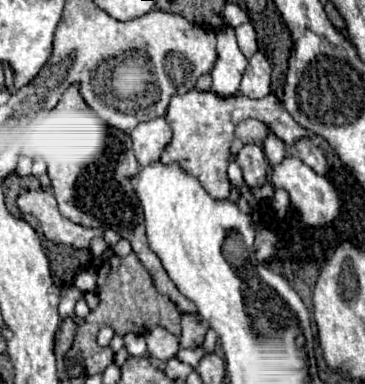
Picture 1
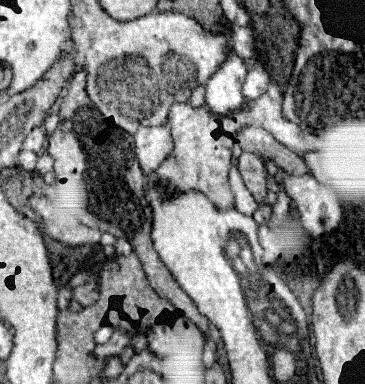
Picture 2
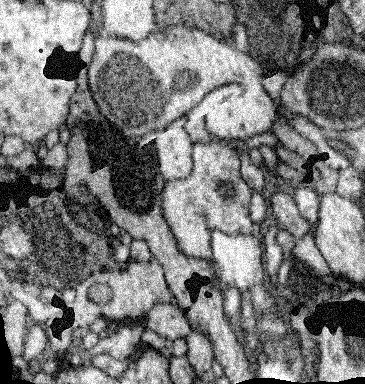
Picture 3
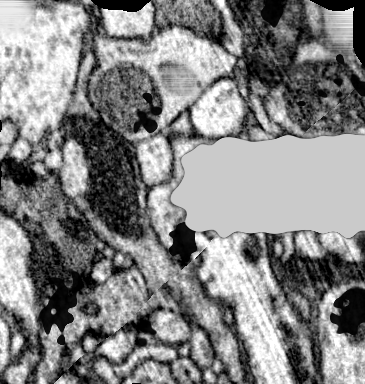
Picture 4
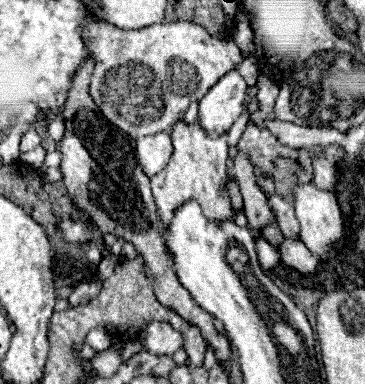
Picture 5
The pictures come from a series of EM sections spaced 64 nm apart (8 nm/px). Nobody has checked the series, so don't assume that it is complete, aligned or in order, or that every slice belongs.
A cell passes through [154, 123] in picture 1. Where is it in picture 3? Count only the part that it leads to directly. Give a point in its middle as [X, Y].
[174, 148]

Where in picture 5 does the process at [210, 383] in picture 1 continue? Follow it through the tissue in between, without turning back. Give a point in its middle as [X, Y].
[219, 380]

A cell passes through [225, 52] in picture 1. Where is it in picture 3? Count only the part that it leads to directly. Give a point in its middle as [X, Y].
[242, 109]

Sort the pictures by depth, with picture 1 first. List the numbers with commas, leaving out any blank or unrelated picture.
1, 2, 5, 4, 3

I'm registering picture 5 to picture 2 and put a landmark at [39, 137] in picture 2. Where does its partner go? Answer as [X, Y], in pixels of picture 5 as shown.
[39, 138]

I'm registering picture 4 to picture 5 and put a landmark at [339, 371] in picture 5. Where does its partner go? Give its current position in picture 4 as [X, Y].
[338, 362]

